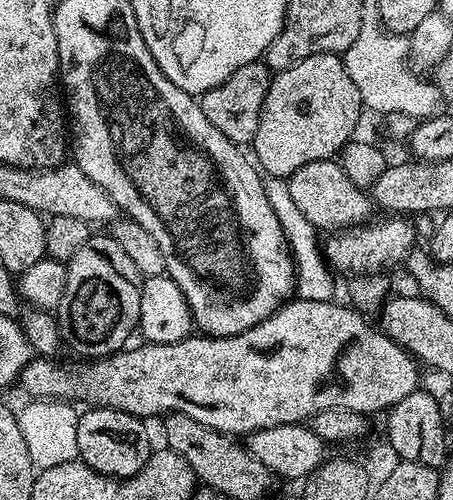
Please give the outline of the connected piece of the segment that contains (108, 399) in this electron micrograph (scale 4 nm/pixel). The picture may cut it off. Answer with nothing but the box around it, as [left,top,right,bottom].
[18,297,421,437]

